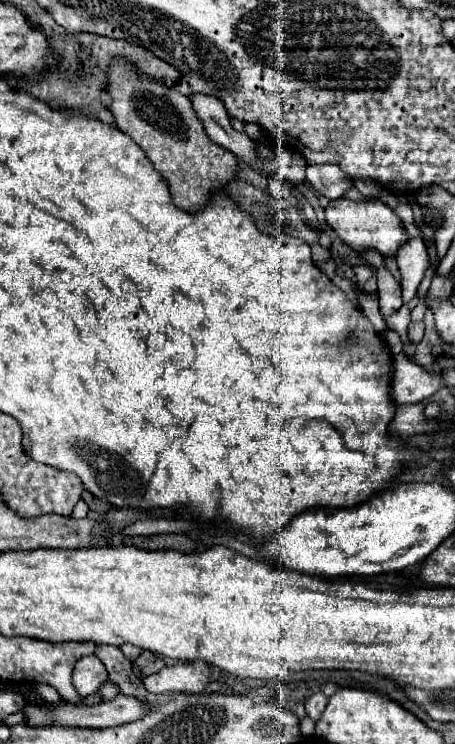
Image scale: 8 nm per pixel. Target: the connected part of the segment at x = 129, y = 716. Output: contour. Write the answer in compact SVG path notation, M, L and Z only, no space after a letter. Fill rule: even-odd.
M117 695L111 701L103 701L93 707L81 707L81 705L63 705L63 707L25 707L25 715L29 715L29 725L67 725L67 727L115 727L125 725L131 721L139 721L143 715L149 715L153 711L151 705L141 701L139 697L131 695Z

